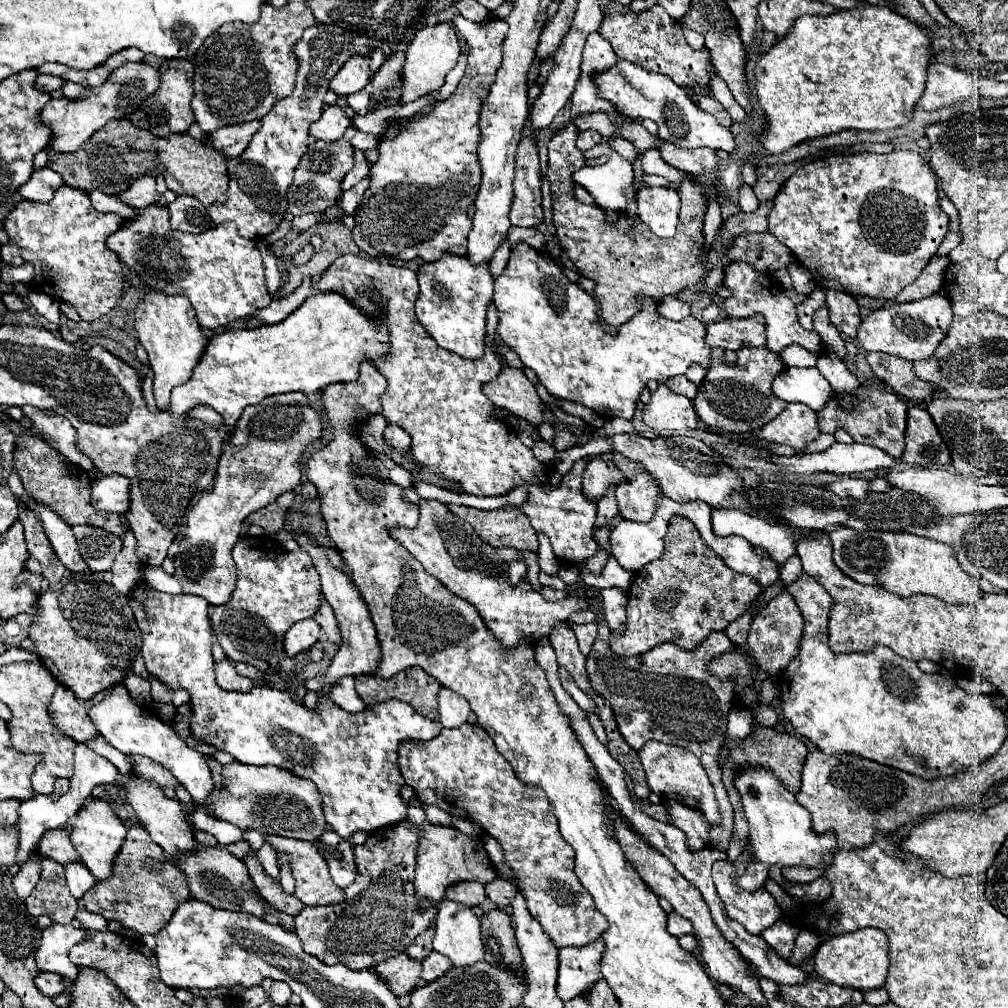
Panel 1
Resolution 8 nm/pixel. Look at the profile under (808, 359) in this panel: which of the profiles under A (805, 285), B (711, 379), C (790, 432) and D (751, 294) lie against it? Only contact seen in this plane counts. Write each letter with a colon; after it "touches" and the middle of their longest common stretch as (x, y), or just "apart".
A: apart
B: touches (781, 360)
C: apart
D: touches (799, 345)

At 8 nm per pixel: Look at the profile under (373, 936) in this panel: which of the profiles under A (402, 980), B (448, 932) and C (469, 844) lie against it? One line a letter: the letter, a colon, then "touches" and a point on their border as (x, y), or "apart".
A: touches (388, 957)
B: touches (435, 916)
C: touches (415, 863)

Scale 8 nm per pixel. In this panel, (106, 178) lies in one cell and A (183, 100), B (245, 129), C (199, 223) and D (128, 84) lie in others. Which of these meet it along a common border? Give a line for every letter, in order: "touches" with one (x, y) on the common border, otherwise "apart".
A: touches (151, 131)
B: touches (214, 148)
C: touches (194, 197)
D: touches (88, 139)

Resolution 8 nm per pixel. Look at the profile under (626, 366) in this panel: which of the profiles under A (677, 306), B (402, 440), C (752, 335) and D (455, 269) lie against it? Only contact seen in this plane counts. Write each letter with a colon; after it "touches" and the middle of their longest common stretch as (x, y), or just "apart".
A: touches (668, 317)
B: apart
C: touches (705, 336)
D: touches (493, 289)

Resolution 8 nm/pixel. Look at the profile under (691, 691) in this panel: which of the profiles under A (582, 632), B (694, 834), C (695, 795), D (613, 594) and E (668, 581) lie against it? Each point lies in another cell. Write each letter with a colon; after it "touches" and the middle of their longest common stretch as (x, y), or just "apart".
A: touches (594, 639)
B: touches (708, 835)
C: touches (700, 764)
D: touches (607, 623)
E: touches (659, 644)

